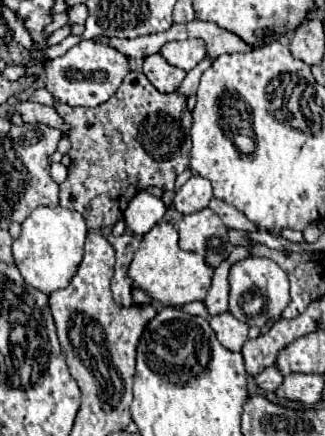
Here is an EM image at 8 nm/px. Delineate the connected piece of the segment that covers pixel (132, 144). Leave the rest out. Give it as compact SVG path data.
M129 73L115 95L97 107L73 109L43 87L31 99L51 105L69 125L67 137L73 145L69 151L71 165L67 167L67 179L59 185L59 201L61 207L81 213L89 229L113 227L127 209L127 201L147 187L173 191L177 175L189 167L191 137L181 129L181 113L187 99L177 91L169 95L159 93L143 73Z

